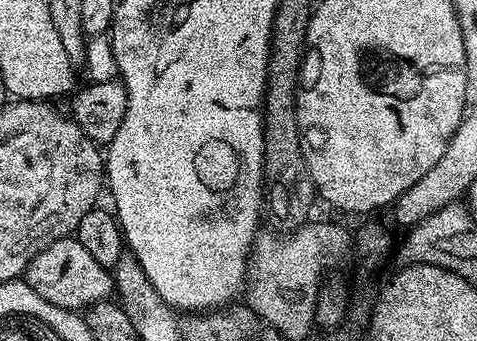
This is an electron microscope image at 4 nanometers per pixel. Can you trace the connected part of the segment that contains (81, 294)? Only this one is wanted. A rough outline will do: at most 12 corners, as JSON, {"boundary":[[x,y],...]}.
{"boundary":[[74,237],[39,251],[26,282],[75,312],[114,291],[111,270]]}

